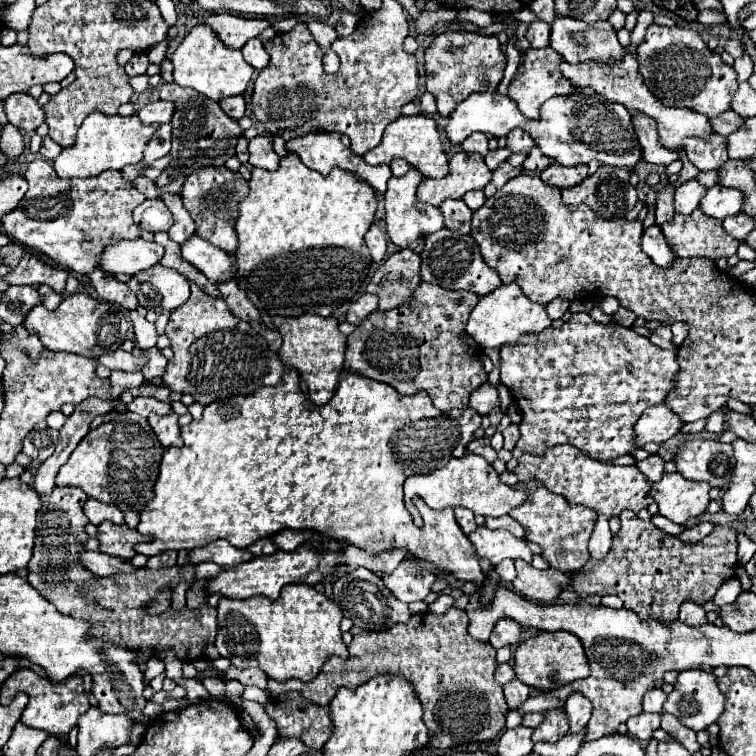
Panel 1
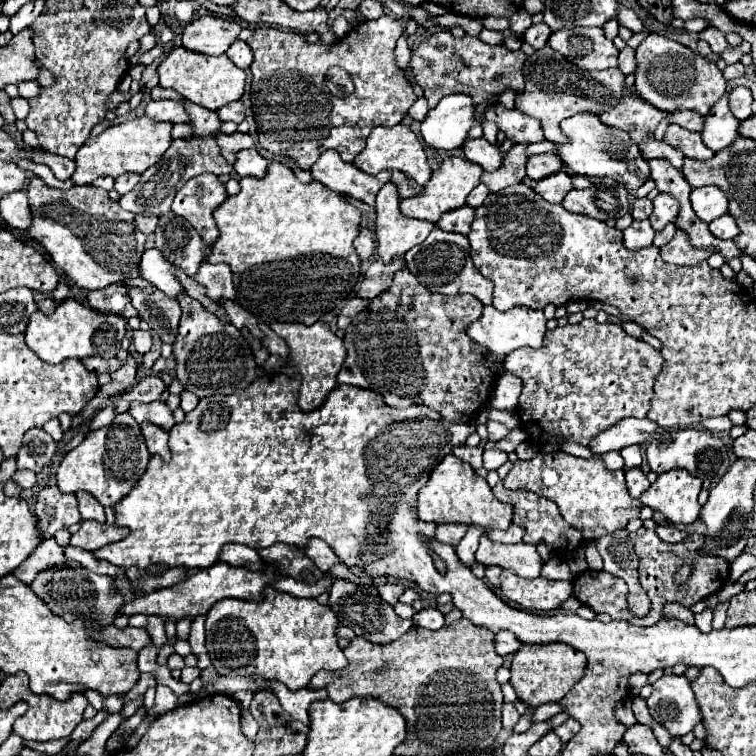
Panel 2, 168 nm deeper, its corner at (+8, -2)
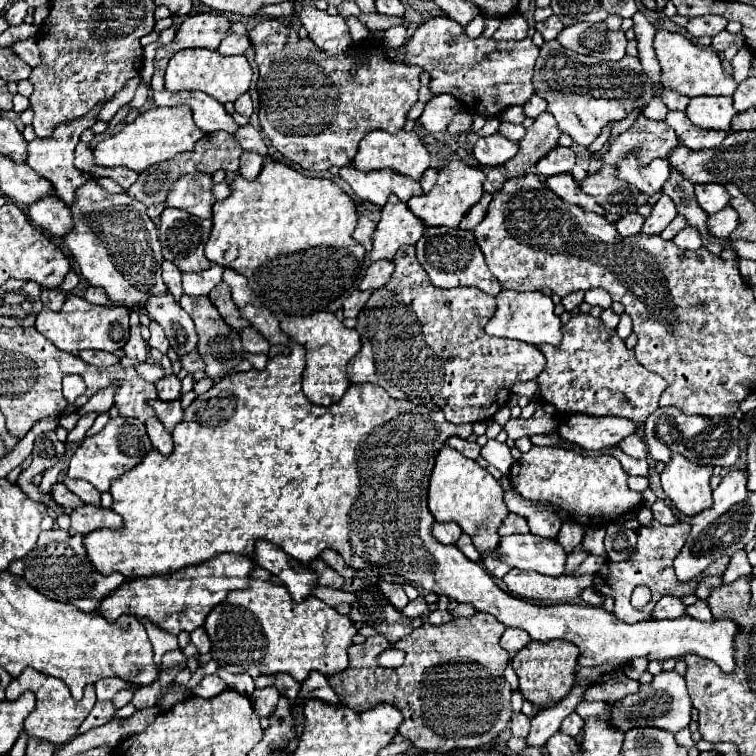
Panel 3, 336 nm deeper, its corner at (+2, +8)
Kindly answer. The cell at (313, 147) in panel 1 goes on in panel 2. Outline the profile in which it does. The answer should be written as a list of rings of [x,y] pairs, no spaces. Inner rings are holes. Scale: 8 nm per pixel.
[[[326,150],[312,166],[312,176],[328,186],[330,190],[350,196],[354,200],[362,200],[368,206],[374,206],[374,198],[378,190],[390,182],[392,172],[384,170],[382,174],[362,174],[352,162],[344,162],[336,150]]]

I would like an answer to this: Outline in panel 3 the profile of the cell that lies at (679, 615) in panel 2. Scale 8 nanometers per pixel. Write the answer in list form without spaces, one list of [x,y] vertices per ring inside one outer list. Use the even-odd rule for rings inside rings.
[[[664,596],[652,612],[652,618],[680,618],[686,614],[686,606],[682,604],[680,598],[674,596]]]

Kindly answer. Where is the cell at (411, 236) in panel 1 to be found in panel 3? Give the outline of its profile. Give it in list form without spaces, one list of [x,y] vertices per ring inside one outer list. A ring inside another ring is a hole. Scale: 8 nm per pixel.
[[[390,194],[386,206],[382,208],[382,218],[372,236],[372,260],[392,260],[400,246],[416,244],[422,238],[424,230],[424,222],[410,212],[406,202],[402,202],[396,194]]]

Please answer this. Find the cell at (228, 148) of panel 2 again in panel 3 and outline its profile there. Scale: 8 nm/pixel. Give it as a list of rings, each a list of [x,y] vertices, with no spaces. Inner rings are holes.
[[[252,124],[240,126],[240,128],[236,130],[234,138],[236,138],[236,142],[238,142],[244,150],[254,150],[254,152],[258,152],[258,154],[268,156],[268,148],[266,148],[266,144],[264,144],[264,138],[262,138],[262,134],[260,134]]]

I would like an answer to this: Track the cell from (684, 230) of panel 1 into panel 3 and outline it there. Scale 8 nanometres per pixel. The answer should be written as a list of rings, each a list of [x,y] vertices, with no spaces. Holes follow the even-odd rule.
[[[684,228],[680,230],[672,242],[678,246],[678,248],[686,248],[686,250],[698,250],[702,244],[700,244],[700,234],[696,232],[696,228]]]

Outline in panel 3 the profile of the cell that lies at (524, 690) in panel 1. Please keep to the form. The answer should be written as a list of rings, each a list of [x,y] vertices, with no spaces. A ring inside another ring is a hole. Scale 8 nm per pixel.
[[[514,712],[512,720],[510,720],[510,730],[514,736],[518,738],[526,738],[528,736],[528,728],[530,728],[530,716],[522,714],[522,712]]]

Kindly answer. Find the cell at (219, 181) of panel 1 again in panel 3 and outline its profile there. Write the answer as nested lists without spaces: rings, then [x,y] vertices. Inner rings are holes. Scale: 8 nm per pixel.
[[[196,172],[182,176],[172,184],[166,204],[182,208],[198,218],[212,218],[212,206],[216,202],[212,196],[212,188],[214,188],[212,174]]]

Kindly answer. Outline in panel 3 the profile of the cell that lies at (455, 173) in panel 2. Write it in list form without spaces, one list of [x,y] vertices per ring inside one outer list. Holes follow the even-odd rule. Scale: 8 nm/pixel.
[[[450,160],[446,162],[444,168],[440,168],[440,176],[434,184],[434,188],[428,194],[412,196],[408,200],[408,208],[412,210],[414,216],[424,220],[426,226],[458,226],[462,216],[480,200],[484,194],[482,184],[486,180],[486,172],[482,166],[468,166],[462,160]]]

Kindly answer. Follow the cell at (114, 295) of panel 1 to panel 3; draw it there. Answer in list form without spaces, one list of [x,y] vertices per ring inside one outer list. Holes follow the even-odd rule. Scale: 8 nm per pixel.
[[[90,286],[86,292],[84,292],[84,298],[92,304],[110,304],[110,298],[106,296],[106,292],[102,288],[94,288]]]

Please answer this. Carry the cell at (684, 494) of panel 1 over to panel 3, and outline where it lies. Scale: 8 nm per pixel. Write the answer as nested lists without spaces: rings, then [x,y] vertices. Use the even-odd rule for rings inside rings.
[[[676,454],[660,474],[664,494],[686,516],[696,516],[712,506],[712,466],[698,466]]]

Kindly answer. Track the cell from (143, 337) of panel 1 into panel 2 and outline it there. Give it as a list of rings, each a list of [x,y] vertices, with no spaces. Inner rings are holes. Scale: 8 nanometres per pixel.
[[[134,330],[134,348],[138,354],[146,354],[152,348],[152,336],[148,330]]]

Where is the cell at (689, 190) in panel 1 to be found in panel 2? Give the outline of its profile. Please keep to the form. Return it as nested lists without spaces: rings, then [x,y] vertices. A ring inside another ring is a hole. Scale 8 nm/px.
[[[658,194],[656,200],[654,200],[654,212],[650,214],[650,222],[652,222],[652,228],[656,232],[664,230],[666,224],[674,222],[678,214],[678,200],[674,200],[670,194]]]

